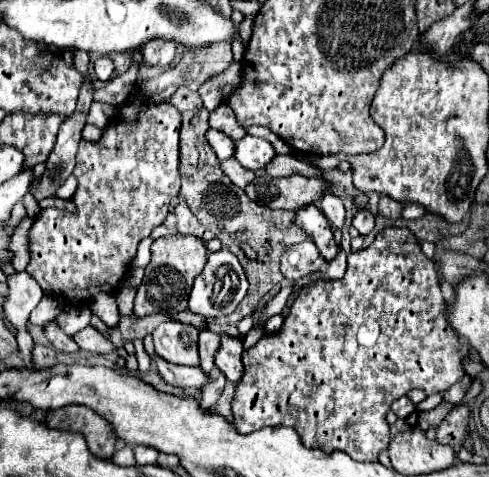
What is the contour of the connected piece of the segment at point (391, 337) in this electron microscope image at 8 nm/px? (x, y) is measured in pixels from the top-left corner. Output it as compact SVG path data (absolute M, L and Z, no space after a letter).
M386 227L376 235L376 239L372 241L368 249L348 255L348 269L342 279L318 279L316 283L304 287L300 295L294 299L290 307L290 315L286 317L282 329L276 333L266 333L252 349L244 351L242 355L244 377L240 383L236 383L236 397L232 401L234 425L238 433L252 433L262 427L278 427L278 425L294 427L308 449L322 449L322 451L340 449L340 451L346 451L350 457L360 457L358 461L376 461L378 453L388 449L388 443L390 443L390 427L386 421L386 413L390 411L392 401L406 395L414 387L426 391L426 395L444 393L448 387L452 387L456 381L460 381L466 375L462 363L468 355L470 355L468 347L460 343L460 337L454 333L454 329L448 323L446 305L440 293L440 281L438 281L438 271L434 261L422 253L420 241L408 229Z

